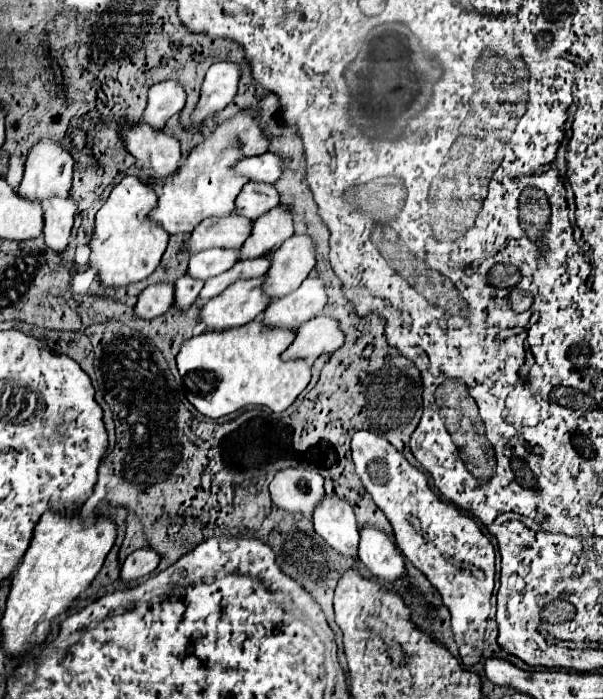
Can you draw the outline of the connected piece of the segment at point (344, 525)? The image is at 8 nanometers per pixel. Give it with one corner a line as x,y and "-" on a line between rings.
325,494
313,510
313,528
343,556
357,556
359,528
353,508
343,498

